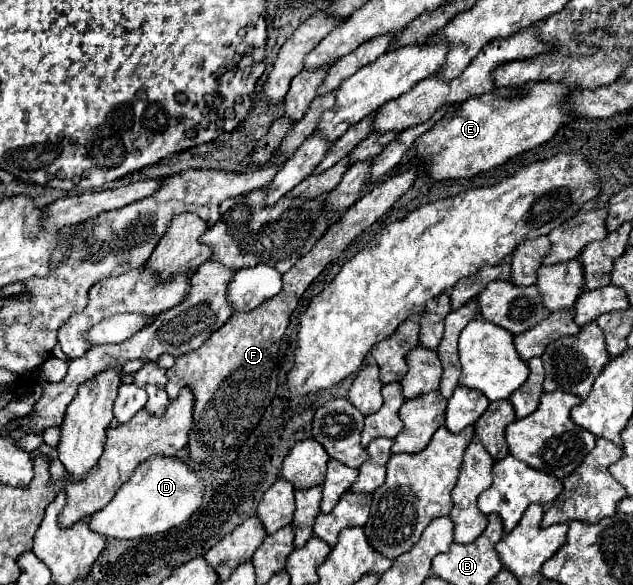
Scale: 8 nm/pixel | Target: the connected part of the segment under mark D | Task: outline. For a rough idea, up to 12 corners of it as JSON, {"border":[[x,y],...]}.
{"border":[[153,456],[89,518],[111,538],[183,524],[203,480]]}

